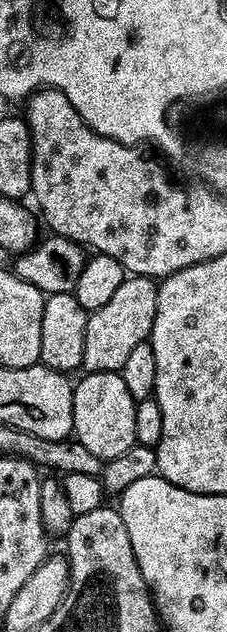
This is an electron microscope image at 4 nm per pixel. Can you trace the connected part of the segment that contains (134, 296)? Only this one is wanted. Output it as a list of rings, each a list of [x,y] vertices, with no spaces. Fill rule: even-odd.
[[[127,277],[115,289],[115,297],[99,309],[89,312],[87,337],[83,337],[83,361],[81,367],[90,371],[116,371],[127,362],[127,356],[135,345],[146,342],[155,321],[158,284],[144,277]]]

